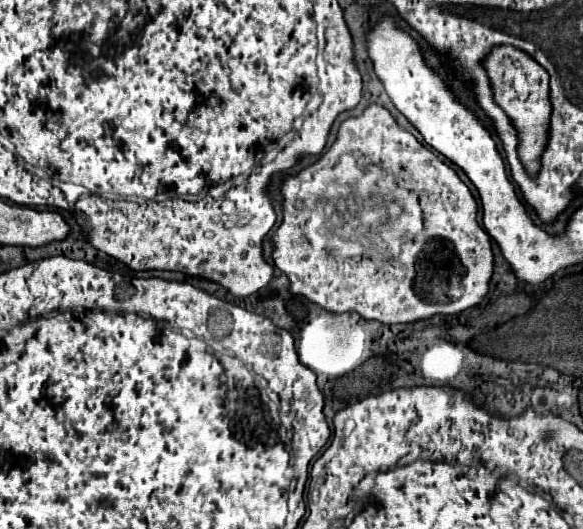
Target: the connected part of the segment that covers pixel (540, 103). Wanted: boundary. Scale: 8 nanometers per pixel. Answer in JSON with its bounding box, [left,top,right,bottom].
[483,45,549,175]

